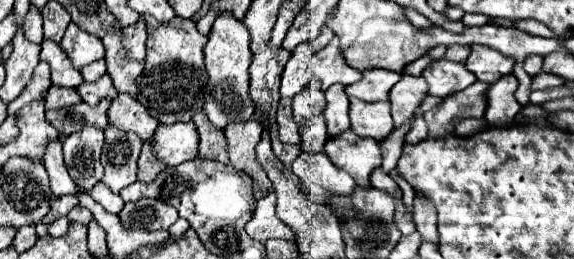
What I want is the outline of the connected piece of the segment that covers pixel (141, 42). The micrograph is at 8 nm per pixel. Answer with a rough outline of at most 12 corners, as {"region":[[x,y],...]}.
{"region":[[143,18],[123,30],[131,58],[145,58],[147,26]]}

